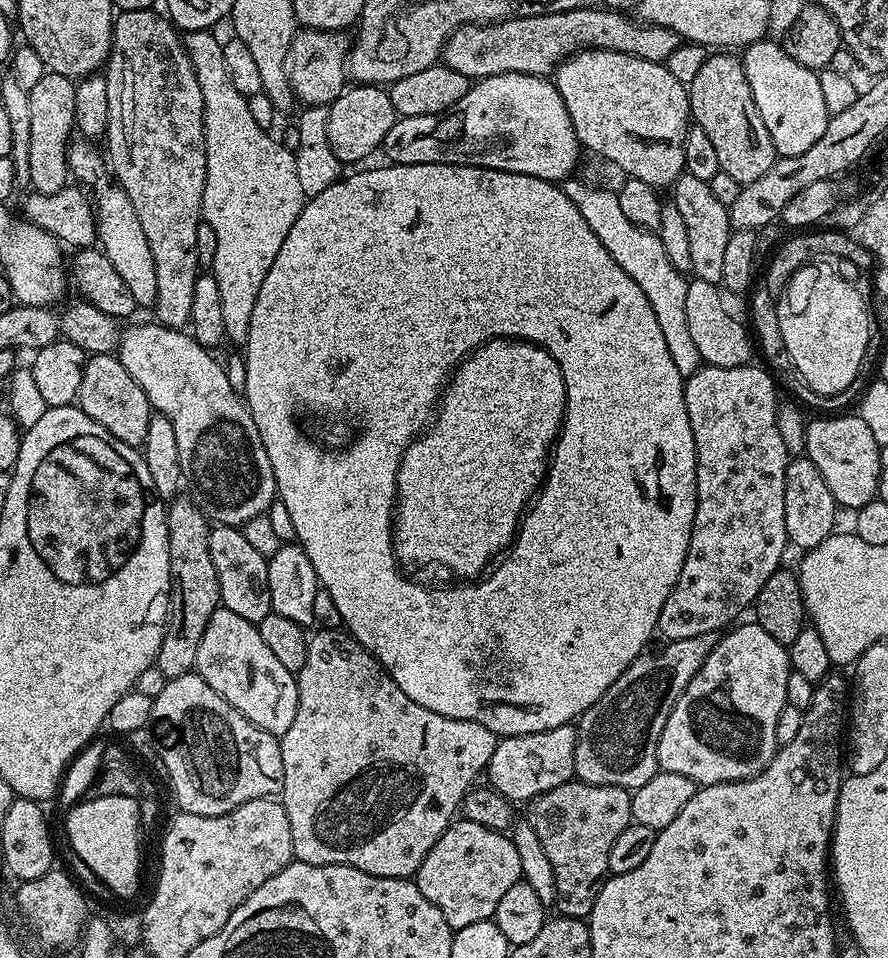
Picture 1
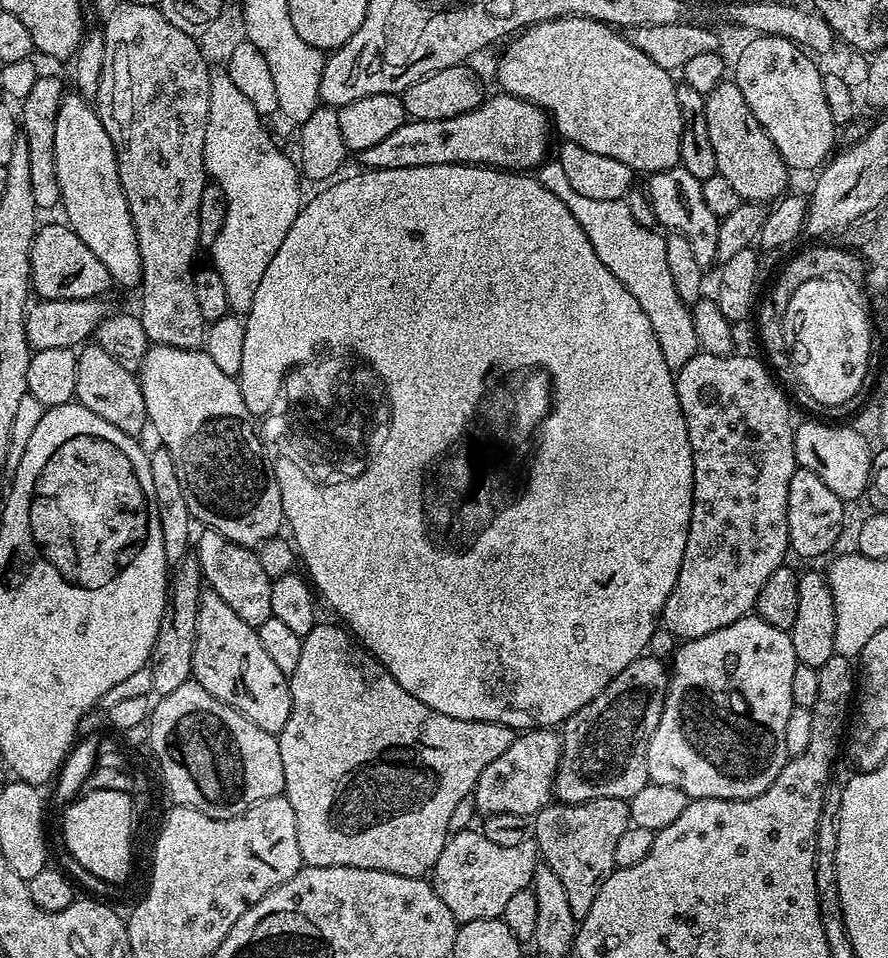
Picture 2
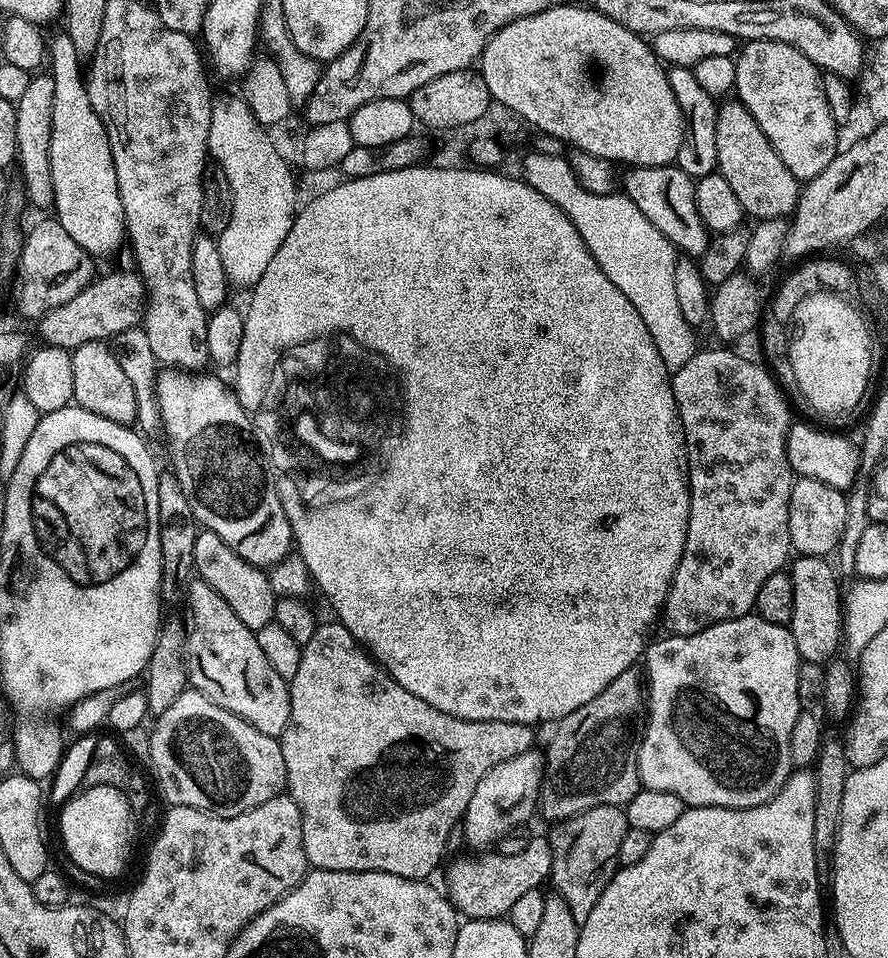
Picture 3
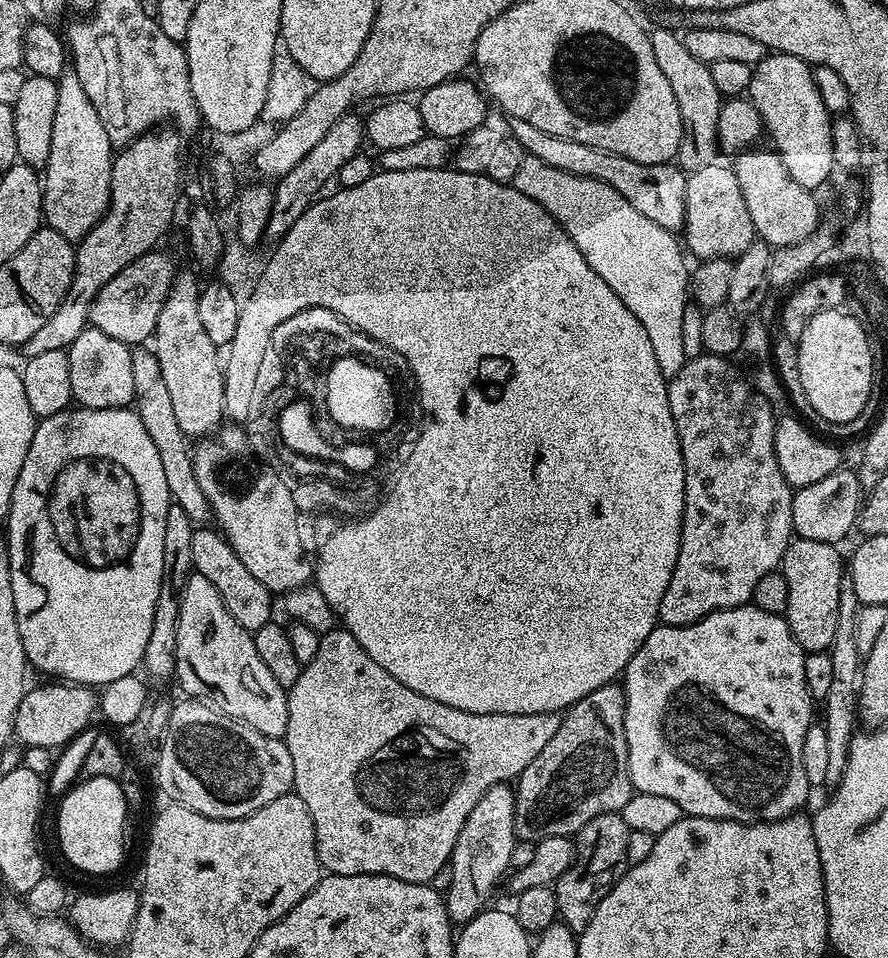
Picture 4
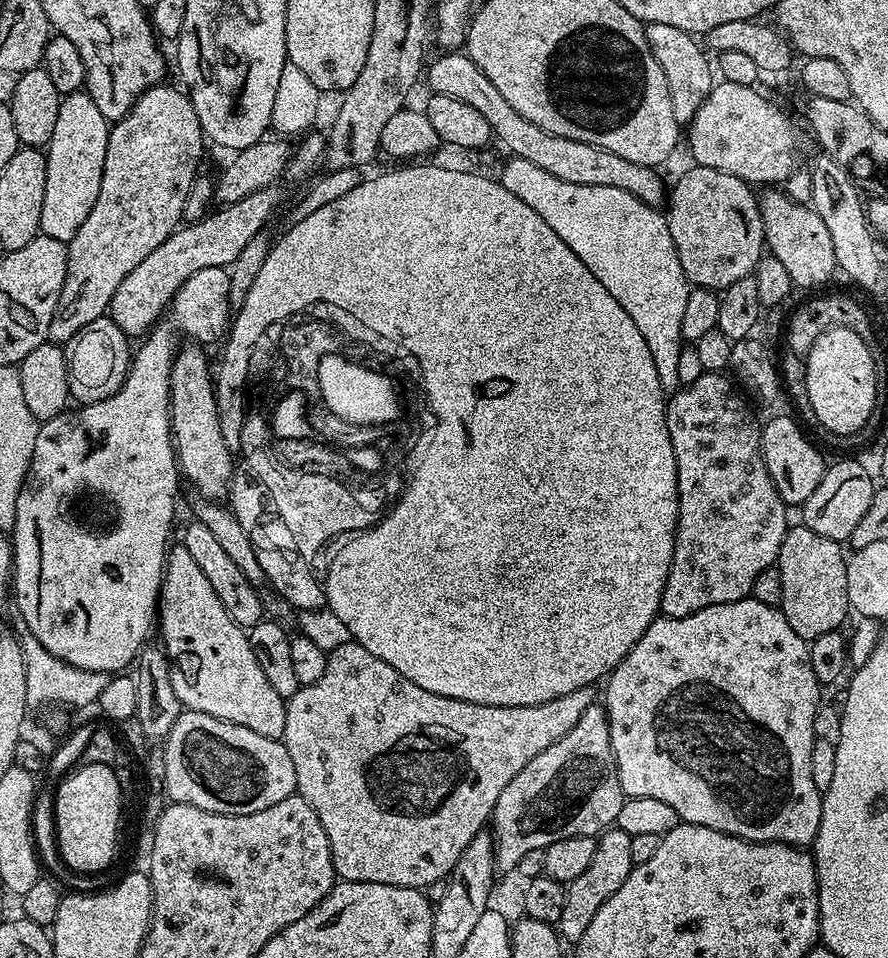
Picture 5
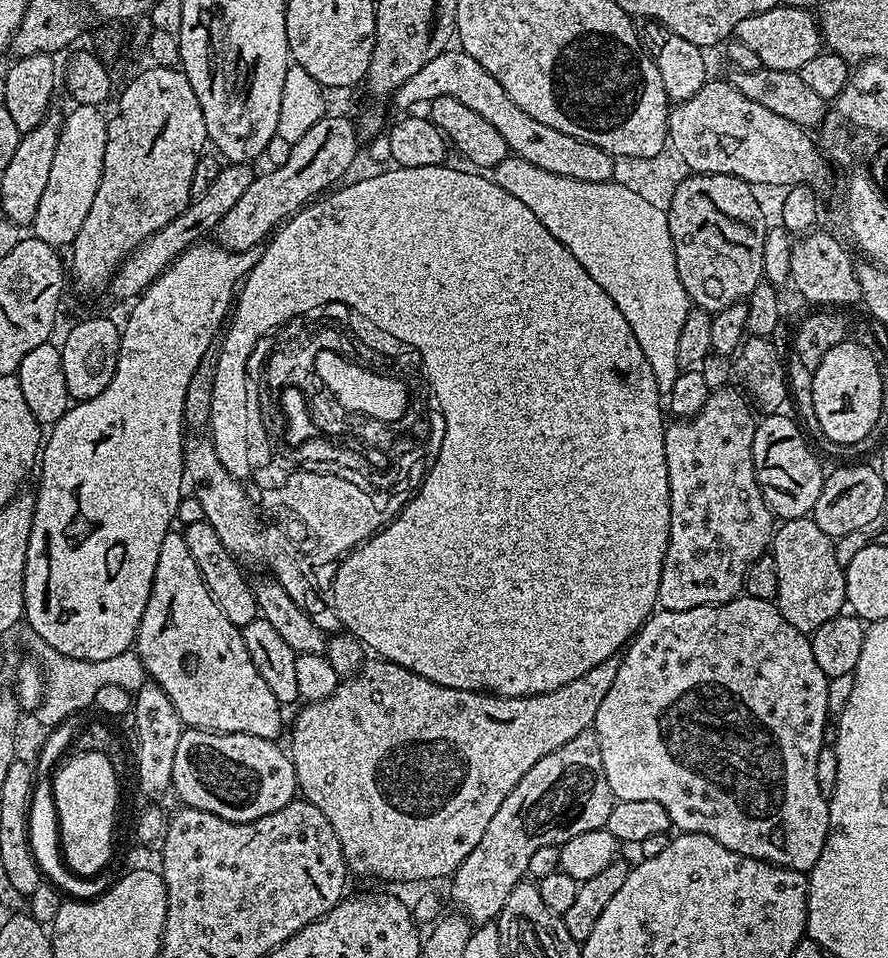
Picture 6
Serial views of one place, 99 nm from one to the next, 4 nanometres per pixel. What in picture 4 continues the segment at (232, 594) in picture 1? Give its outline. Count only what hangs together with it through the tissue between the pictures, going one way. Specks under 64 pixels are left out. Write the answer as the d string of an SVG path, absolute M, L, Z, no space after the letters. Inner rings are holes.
M200 526L196 528L192 547L192 567L195 572L202 574L202 578L207 578L214 585L214 590L218 590L218 595L222 602L226 602L226 610L234 614L234 622L242 626L247 632L254 633L262 626L273 623L272 600L273 593L268 591L250 570L238 558L238 554L231 544L224 539L223 535L215 527Z

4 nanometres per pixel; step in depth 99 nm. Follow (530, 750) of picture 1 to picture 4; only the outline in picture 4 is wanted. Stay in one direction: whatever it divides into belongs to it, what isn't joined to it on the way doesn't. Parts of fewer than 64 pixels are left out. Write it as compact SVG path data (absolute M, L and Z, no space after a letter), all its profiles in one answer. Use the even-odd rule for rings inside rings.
M508 784L490 786L490 790L486 790L486 794L482 794L482 798L478 798L478 806L474 806L474 810L470 810L470 818L466 818L466 826L462 826L462 834L458 834L458 842L452 851L450 861L452 877L448 880L446 903L448 916L451 918L453 925L463 926L489 907L490 901L488 899L491 898L496 883L503 878L504 871L506 871L506 876L506 873L512 868L510 854L514 854L517 839L515 791Z

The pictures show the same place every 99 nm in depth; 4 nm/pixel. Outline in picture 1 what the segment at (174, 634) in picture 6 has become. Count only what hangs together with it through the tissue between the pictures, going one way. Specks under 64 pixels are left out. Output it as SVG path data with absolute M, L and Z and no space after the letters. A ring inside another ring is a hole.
M219 607L206 622L206 634L198 642L198 658L195 671L234 710L238 710L254 726L266 730L277 738L284 736L298 714L298 686L293 672L286 670L278 657L262 642L259 627L246 618L234 614L234 610Z

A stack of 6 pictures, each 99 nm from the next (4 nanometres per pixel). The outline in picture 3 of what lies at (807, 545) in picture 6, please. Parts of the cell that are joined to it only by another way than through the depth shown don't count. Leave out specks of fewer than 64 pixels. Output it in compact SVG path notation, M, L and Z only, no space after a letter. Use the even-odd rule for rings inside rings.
M797 555L791 561L790 575L794 582L794 614L790 625L794 646L798 646L801 661L827 665L839 653L836 651L841 651L844 639L844 604L837 569L825 557Z

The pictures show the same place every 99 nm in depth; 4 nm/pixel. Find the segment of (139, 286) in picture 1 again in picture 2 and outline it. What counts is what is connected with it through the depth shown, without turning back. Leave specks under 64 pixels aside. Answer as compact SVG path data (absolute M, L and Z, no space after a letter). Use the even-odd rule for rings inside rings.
M79 94L65 95L64 101L58 106L58 123L54 126L54 162L58 170L60 204L65 216L63 219L68 227L74 230L74 234L78 234L78 238L82 238L82 242L86 242L86 247L101 260L102 266L110 270L113 285L139 289L142 254L138 254L138 234L134 230L126 194L122 190L114 142L110 142L110 134L106 134L106 126L102 126L95 107Z

